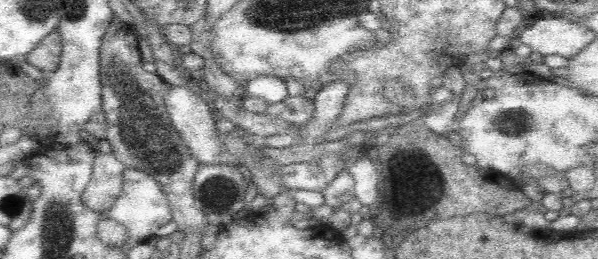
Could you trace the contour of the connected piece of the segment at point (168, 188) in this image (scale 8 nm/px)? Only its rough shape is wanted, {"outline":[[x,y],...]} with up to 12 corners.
{"outline":[[135,26],[100,47],[106,141],[153,175],[180,231],[203,232],[200,162],[170,120],[169,88],[144,70]]}

